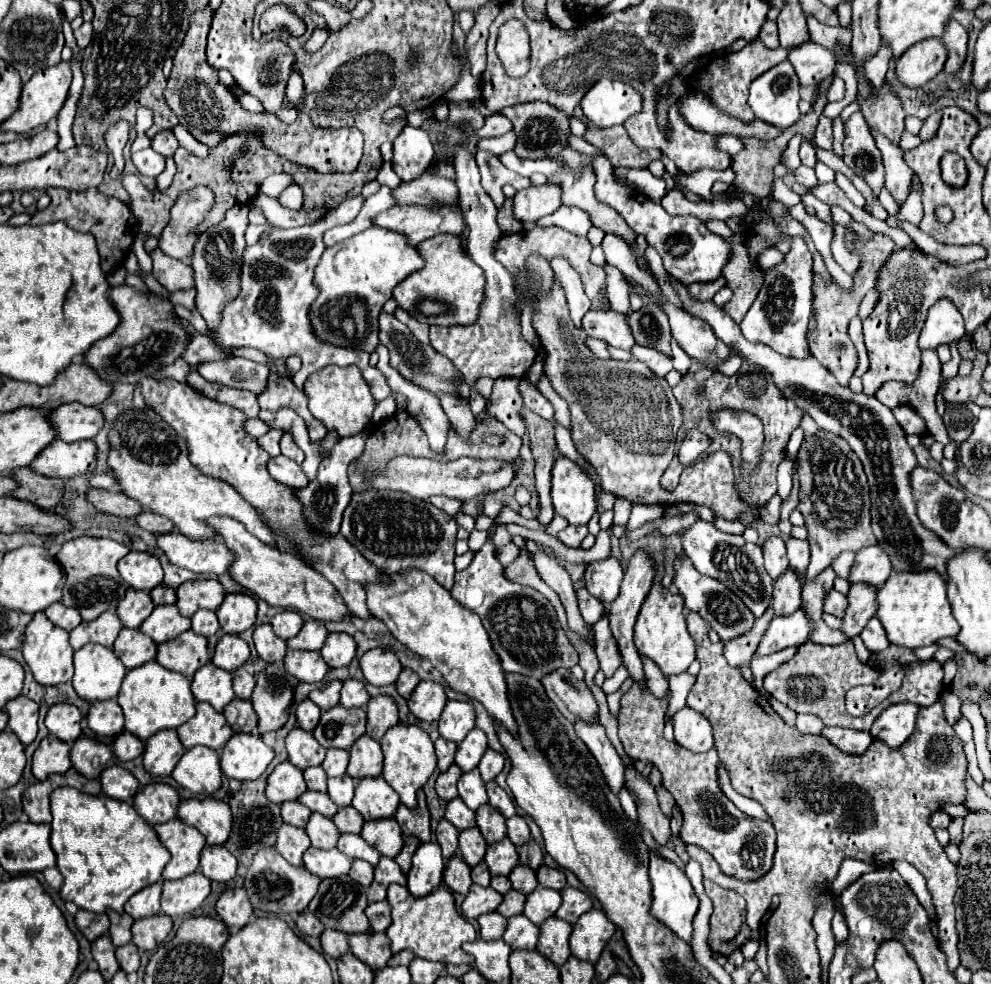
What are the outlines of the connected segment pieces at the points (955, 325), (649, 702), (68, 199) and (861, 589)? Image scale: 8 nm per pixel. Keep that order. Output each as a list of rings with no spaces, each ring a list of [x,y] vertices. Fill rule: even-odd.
[[[950,299],[936,301],[920,333],[920,349],[936,349],[942,343],[950,343],[964,335],[964,319],[958,307]]]
[[[646,681],[636,683],[622,697],[620,719],[618,719],[618,737],[624,745],[626,755],[632,759],[650,761],[662,773],[662,785],[668,789],[682,811],[684,823],[678,837],[684,843],[694,843],[706,849],[720,865],[726,875],[752,881],[760,879],[772,867],[772,855],[776,849],[776,831],[770,821],[762,821],[740,811],[720,789],[718,781],[718,751],[710,749],[708,753],[692,753],[680,747],[674,741],[666,741],[662,735],[664,715],[670,703],[670,689],[664,697],[656,697]]]
[[[48,189],[46,193],[50,195],[52,201],[44,211],[36,211],[32,215],[30,225],[46,225],[46,223],[54,223],[54,221],[64,221],[68,227],[72,227],[76,231],[92,233],[98,241],[98,251],[102,255],[102,269],[106,273],[116,269],[124,261],[126,253],[130,251],[130,247],[136,239],[136,229],[138,229],[138,221],[126,203],[122,203],[114,197],[102,195],[98,189],[88,189],[86,193],[74,193],[74,191],[66,191],[66,189]]]
[[[866,583],[852,585],[848,593],[848,609],[844,615],[844,627],[842,631],[852,639],[858,635],[868,619],[876,615],[876,587],[868,587]]]

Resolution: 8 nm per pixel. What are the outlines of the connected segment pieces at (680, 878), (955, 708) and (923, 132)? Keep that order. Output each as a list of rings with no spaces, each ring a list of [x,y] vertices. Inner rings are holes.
[[[650,851],[650,881],[652,881],[652,915],[660,919],[664,925],[668,925],[680,939],[690,943],[692,917],[698,911],[698,897],[694,895],[690,879],[672,861]]]
[[[948,693],[944,697],[944,715],[946,715],[950,725],[958,719],[958,715],[960,715],[960,697],[956,693]]]
[[[941,110],[936,112],[936,116],[929,116],[923,121],[922,129],[919,132],[919,137],[922,141],[931,139],[939,128],[942,117]]]

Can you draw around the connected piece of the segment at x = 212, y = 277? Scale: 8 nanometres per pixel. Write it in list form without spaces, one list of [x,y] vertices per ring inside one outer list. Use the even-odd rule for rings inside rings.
[[[236,205],[232,207],[224,221],[222,221],[222,237],[208,237],[208,231],[200,235],[194,255],[192,255],[192,269],[194,269],[194,281],[196,281],[196,309],[206,319],[208,327],[220,327],[220,311],[236,295],[240,293],[240,275],[242,275],[242,255],[246,249],[244,243],[244,231],[248,227],[248,207]]]

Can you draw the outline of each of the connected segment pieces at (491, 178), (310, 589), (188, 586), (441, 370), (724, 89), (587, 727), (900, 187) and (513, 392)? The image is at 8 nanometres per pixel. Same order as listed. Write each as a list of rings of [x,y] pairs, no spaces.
[[[477,150],[475,158],[481,174],[481,184],[498,209],[506,198],[502,192],[502,186],[511,184],[517,191],[532,186],[528,177],[507,169],[498,157],[487,151]]]
[[[212,517],[208,519],[208,523],[224,537],[224,545],[236,553],[236,561],[230,567],[230,577],[238,581],[248,593],[260,597],[272,607],[294,609],[316,621],[344,621],[346,617],[352,617],[336,587],[332,587],[332,583],[328,583],[312,567],[304,565],[296,555],[280,553],[274,547],[260,543],[260,539],[250,535],[236,519]]]
[[[198,579],[198,581],[186,581],[176,589],[178,601],[176,607],[180,609],[180,615],[192,617],[198,609],[212,609],[216,611],[224,599],[224,589],[216,579]]]
[[[382,311],[378,323],[380,323],[380,343],[388,347],[390,365],[396,371],[400,371],[402,377],[414,381],[416,385],[420,385],[428,391],[432,391],[434,395],[438,395],[438,393],[456,393],[456,387],[450,381],[452,381],[454,375],[460,375],[460,373],[456,371],[456,367],[448,359],[438,355],[430,345],[422,345],[394,315]]]
[[[760,39],[750,41],[744,49],[736,51],[736,53],[728,53],[726,57],[716,57],[704,71],[694,75],[692,85],[700,91],[704,91],[706,95],[712,97],[712,101],[726,113],[740,117],[744,123],[750,123],[750,119],[754,121],[752,109],[748,107],[748,85],[762,75],[764,71],[768,71],[772,65],[778,65],[782,61],[786,61],[788,51],[786,49],[766,49],[764,43],[760,43]]]
[[[596,719],[596,723],[574,723],[574,729],[580,735],[580,739],[586,743],[586,747],[592,751],[592,755],[596,757],[610,789],[618,793],[620,787],[624,785],[624,765],[614,745],[608,739],[604,725]]]
[[[874,133],[876,145],[882,153],[882,161],[886,167],[886,183],[884,187],[890,191],[890,195],[896,199],[898,205],[904,205],[908,195],[910,195],[910,179],[912,179],[912,169],[904,163],[902,159],[902,149],[894,147],[884,135]]]
[[[498,379],[488,401],[488,411],[494,411],[494,415],[518,437],[524,437],[526,433],[522,409],[524,405],[518,393],[518,379]]]

